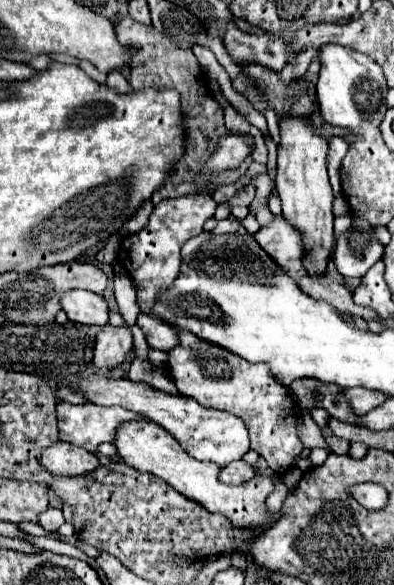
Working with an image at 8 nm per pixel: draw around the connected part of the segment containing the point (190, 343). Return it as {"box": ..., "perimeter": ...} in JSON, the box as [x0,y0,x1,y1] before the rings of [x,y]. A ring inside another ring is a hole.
{"box":[168,329,304,475],"perimeter":[[[178,329],[178,335],[180,345],[168,353],[168,367],[178,393],[196,399],[204,407],[228,411],[240,417],[248,427],[252,449],[266,459],[272,471],[284,475],[282,471],[290,469],[294,459],[304,449],[302,441],[296,435],[298,407],[288,395],[288,389],[274,381],[268,365],[248,363],[246,359],[218,345],[190,335],[188,331]]]}

